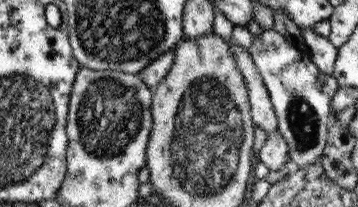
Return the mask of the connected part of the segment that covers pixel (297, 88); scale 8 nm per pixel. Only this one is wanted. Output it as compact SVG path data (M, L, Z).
M263 29L260 33L252 35L252 40L247 49L256 67L256 71L261 77L264 87L267 89L269 100L277 121L277 131L284 137L287 143L287 156L300 167L316 163L322 153L327 136L327 127L330 124L332 93L338 87L336 80L331 74L322 73L309 58L309 53L303 46L288 45L280 33L274 29Z

